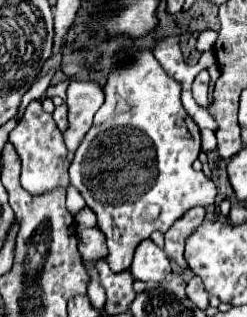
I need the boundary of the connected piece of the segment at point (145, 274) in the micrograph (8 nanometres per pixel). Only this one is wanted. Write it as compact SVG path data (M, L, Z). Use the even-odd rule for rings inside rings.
M143 240L133 256L133 264L131 264L133 278L143 282L163 282L169 272L171 272L171 264L165 252L159 246L155 246L151 240Z

